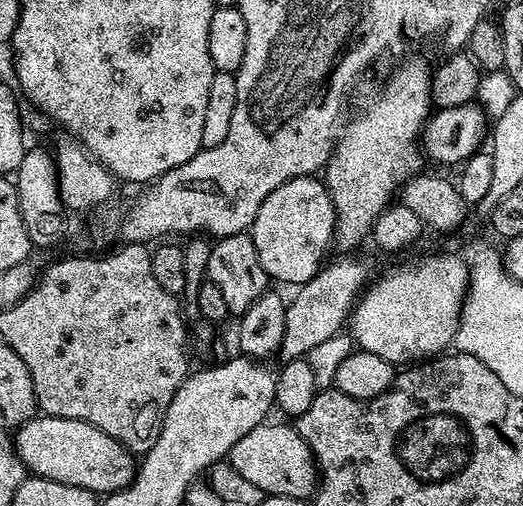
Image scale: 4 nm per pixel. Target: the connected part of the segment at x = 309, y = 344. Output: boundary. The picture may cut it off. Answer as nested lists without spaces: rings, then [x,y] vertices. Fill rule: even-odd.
[[[350,255],[343,257],[346,257],[343,261],[331,260],[323,264],[317,275],[308,279],[308,283],[297,286],[294,302],[291,300],[286,306],[286,326],[280,350],[283,362],[305,358],[316,343],[339,336],[349,322],[355,304],[368,284],[368,276],[364,262],[353,261]]]

